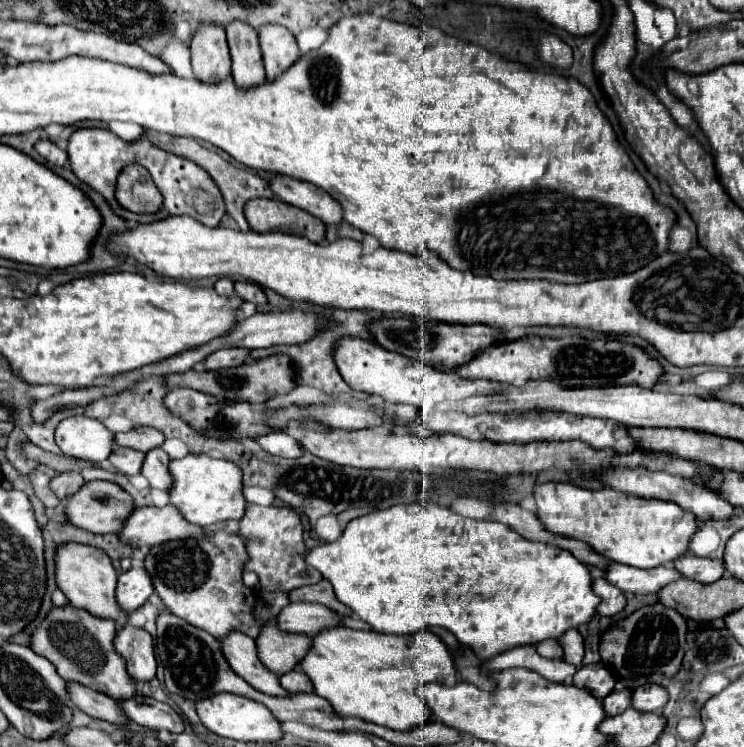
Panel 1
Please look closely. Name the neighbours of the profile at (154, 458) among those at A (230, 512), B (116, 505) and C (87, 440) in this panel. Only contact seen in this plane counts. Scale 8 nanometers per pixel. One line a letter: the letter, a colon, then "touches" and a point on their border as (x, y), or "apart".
A: touches (169, 475)
B: apart
C: apart

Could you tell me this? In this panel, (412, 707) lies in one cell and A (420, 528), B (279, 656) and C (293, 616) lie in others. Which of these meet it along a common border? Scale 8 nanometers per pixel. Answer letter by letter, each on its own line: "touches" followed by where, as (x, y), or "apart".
A: touches (398, 634)
B: touches (305, 653)
C: touches (325, 627)

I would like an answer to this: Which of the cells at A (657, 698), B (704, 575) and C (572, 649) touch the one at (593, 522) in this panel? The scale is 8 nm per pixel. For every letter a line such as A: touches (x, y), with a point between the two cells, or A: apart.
A: apart
B: touches (679, 557)
C: apart

